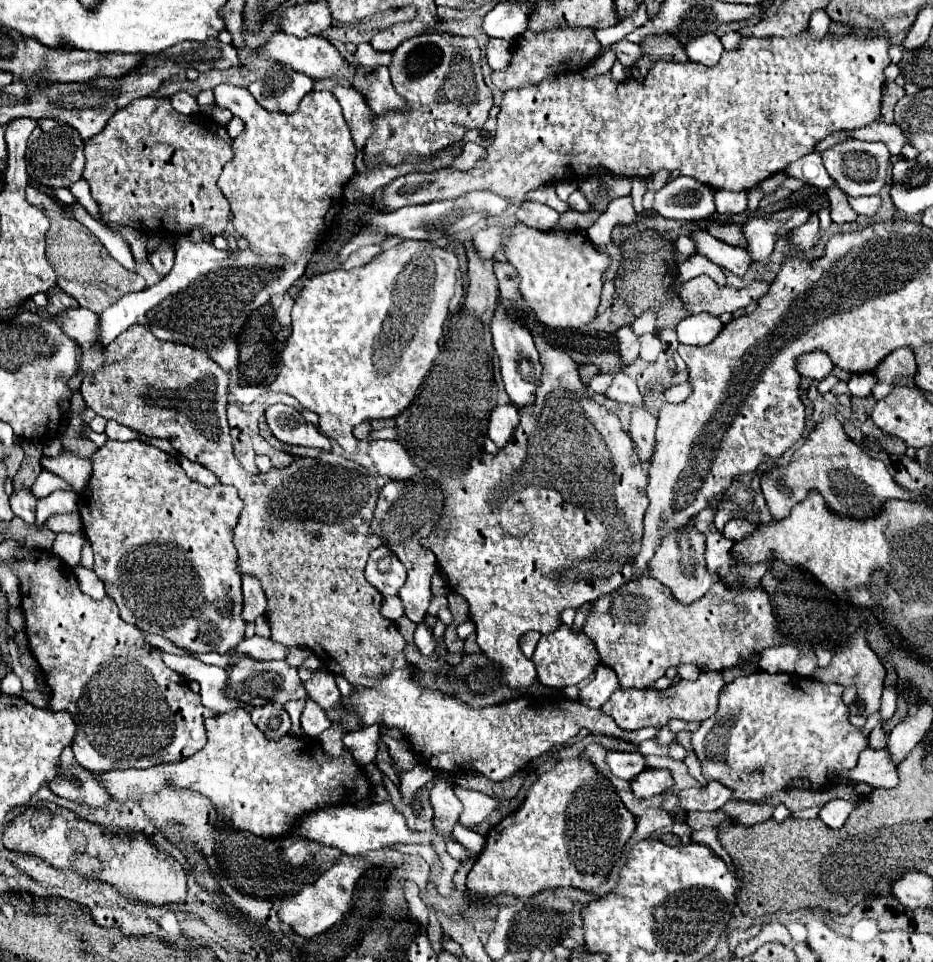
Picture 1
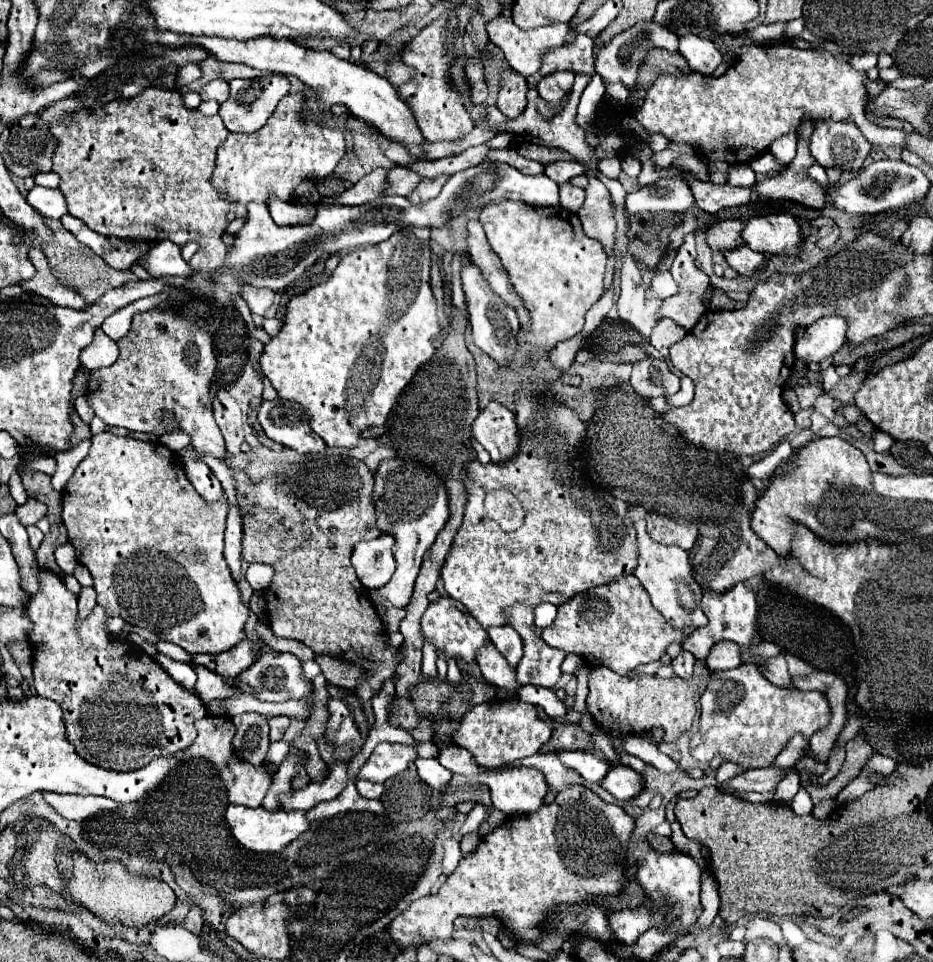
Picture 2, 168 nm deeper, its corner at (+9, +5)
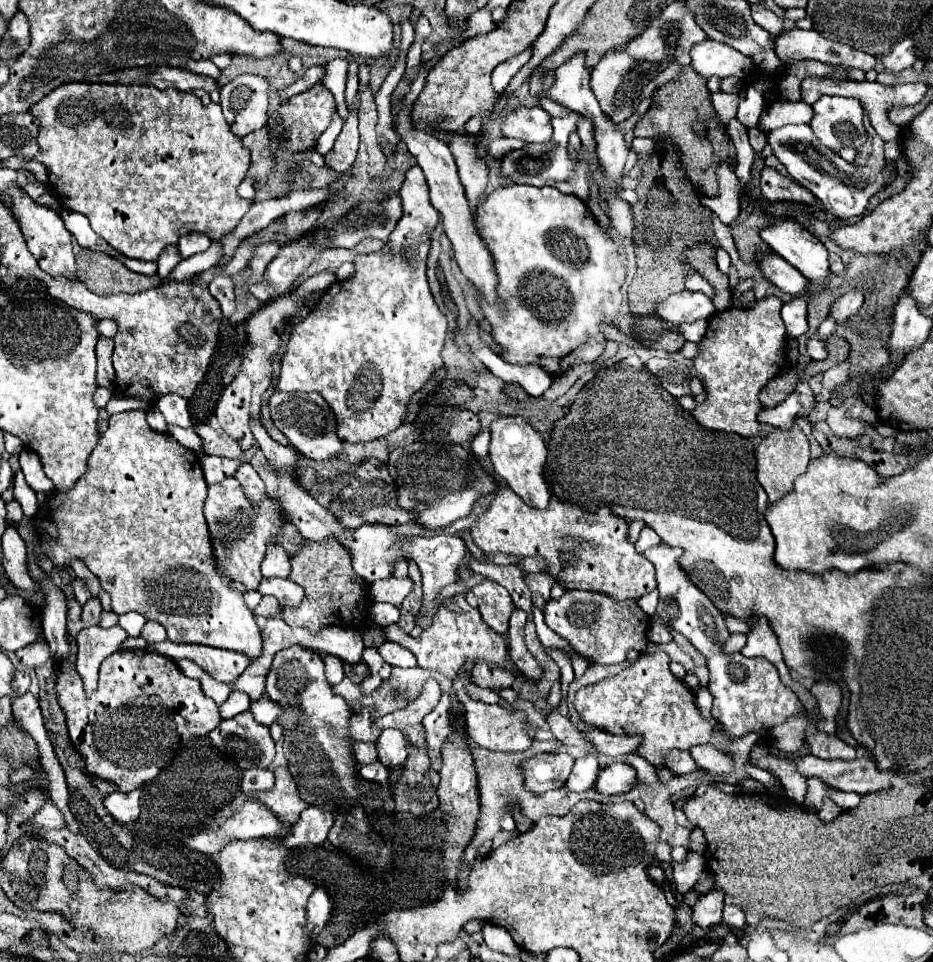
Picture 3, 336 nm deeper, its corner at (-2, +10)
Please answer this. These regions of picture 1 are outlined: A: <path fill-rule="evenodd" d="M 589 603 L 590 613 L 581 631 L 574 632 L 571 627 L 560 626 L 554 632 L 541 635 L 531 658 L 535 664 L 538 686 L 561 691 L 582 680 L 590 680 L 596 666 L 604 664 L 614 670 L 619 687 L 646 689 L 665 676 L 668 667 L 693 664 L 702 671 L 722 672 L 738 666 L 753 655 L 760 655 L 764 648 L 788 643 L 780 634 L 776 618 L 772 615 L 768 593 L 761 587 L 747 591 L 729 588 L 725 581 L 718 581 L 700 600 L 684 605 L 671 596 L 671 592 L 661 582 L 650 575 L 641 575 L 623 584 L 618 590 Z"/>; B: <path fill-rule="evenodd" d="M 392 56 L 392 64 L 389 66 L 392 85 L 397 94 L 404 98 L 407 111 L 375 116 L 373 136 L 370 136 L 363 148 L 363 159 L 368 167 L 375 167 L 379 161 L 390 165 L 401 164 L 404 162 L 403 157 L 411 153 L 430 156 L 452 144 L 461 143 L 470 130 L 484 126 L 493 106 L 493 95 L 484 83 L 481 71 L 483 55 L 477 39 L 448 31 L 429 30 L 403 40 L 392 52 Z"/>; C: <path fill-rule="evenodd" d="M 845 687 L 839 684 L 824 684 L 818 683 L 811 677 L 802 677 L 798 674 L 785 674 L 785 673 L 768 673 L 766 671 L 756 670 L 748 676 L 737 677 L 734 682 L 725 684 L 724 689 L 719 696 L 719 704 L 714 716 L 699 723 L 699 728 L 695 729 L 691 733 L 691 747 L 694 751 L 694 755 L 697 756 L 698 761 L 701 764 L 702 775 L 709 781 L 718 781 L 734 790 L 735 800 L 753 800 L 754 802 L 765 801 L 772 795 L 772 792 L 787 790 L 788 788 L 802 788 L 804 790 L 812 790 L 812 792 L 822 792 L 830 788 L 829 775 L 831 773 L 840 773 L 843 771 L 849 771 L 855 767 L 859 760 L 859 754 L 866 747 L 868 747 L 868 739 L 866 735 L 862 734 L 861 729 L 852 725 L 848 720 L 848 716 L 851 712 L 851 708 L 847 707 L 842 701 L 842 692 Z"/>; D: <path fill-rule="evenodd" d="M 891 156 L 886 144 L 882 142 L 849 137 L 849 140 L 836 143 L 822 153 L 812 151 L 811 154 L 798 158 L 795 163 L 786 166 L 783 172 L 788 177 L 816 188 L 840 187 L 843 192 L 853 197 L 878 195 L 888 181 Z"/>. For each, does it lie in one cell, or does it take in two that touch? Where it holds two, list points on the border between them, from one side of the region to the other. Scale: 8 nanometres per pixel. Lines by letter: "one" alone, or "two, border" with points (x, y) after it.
A: two, border (580, 632), (593, 644), (601, 663)
B: one
C: one
D: two, border (821, 153), (822, 166), (834, 180), (835, 185)

